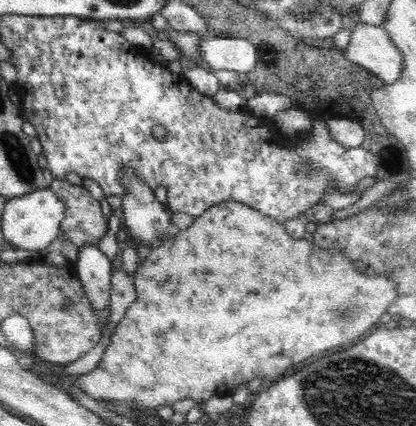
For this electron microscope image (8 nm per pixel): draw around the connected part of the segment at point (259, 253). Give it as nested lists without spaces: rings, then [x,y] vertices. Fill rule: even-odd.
[[[232,200],[212,205],[200,217],[196,217],[189,228],[176,230],[175,234],[166,239],[160,247],[150,250],[150,254],[142,260],[133,278],[138,293],[137,299],[126,309],[126,316],[111,336],[96,368],[90,373],[63,378],[67,383],[70,383],[72,388],[78,388],[94,400],[104,404],[121,401],[134,402],[146,408],[156,408],[162,404],[172,406],[185,398],[198,403],[208,401],[216,396],[232,396],[234,389],[248,384],[250,380],[257,377],[264,378],[267,384],[275,382],[288,369],[290,371],[299,369],[315,358],[326,355],[326,353],[332,353],[330,349],[334,349],[334,347],[342,347],[350,341],[361,341],[368,329],[379,324],[379,319],[382,317],[382,313],[387,312],[387,307],[400,297],[398,286],[392,278],[362,274],[354,268],[354,264],[346,258],[346,254],[322,249],[314,242],[308,242],[304,239],[294,239],[275,218],[260,213],[249,205]]]

